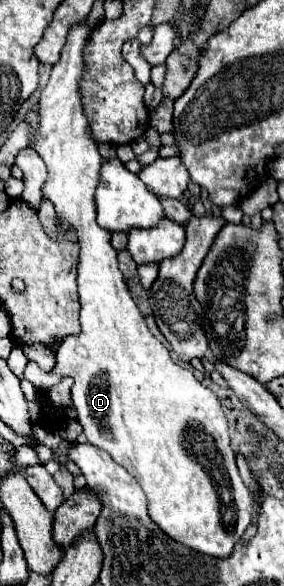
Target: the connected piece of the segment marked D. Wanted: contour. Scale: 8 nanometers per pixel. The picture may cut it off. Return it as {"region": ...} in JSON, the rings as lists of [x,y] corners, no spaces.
{"region":[[[80,23],[70,29],[68,41],[62,49],[60,61],[52,67],[50,81],[42,89],[38,103],[38,133],[30,143],[48,167],[48,179],[42,185],[42,197],[48,199],[60,217],[64,231],[74,231],[80,245],[78,261],[78,293],[82,303],[80,333],[66,337],[56,351],[56,364],[52,372],[42,371],[29,361],[24,377],[38,388],[50,388],[65,377],[74,378],[72,399],[78,411],[78,421],[84,427],[88,443],[106,451],[118,465],[122,465],[144,489],[148,497],[148,513],[152,521],[168,533],[174,541],[210,557],[228,557],[240,541],[246,527],[252,523],[254,501],[248,487],[242,483],[234,451],[228,439],[226,415],[214,391],[204,387],[192,371],[180,367],[168,355],[168,349],[150,333],[136,301],[130,295],[126,279],[118,269],[118,251],[110,245],[112,233],[102,229],[96,221],[94,189],[100,177],[102,157],[94,139],[86,133],[88,121],[84,117],[82,101],[78,95],[78,81],[84,71],[82,49],[90,35],[90,27]]]}

